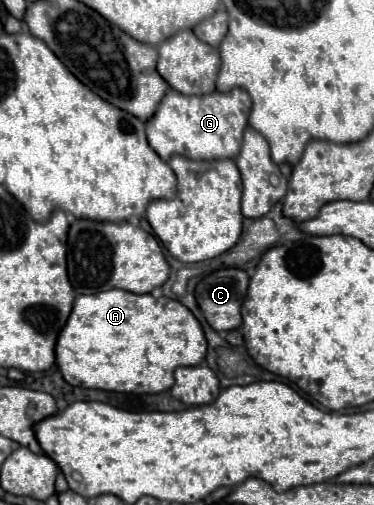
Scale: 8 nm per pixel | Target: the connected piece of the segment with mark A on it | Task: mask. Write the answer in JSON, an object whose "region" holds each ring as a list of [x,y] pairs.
{"region":[[[106,290],[100,294],[90,294],[90,296],[78,296],[72,308],[72,314],[64,326],[64,330],[58,336],[58,344],[56,344],[56,364],[64,376],[64,380],[72,386],[84,386],[84,388],[100,388],[100,390],[108,390],[108,392],[124,392],[124,394],[158,394],[168,390],[174,384],[174,370],[180,366],[198,366],[208,350],[208,342],[204,336],[204,330],[200,326],[200,322],[194,318],[194,314],[178,300],[160,296],[154,298],[152,294],[132,294],[128,290]]]}

